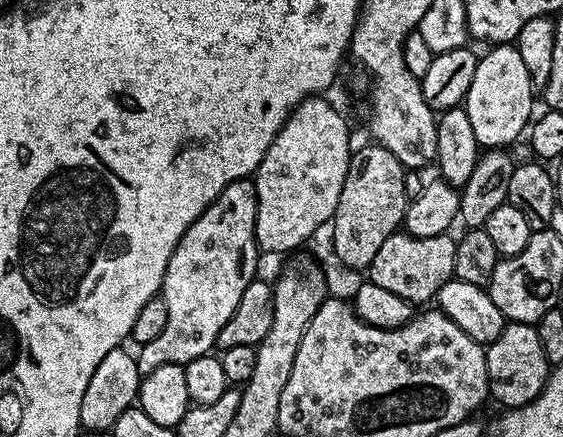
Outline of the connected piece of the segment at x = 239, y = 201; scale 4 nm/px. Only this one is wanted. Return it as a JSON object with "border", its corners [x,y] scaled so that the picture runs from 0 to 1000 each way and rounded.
{"border":[[[435,410],[432,414],[409,419],[409,428],[401,428],[401,437],[394,437],[394,446],[387,446],[387,455],[380,465],[373,465],[373,474],[366,474],[366,483],[359,483],[359,492],[352,492],[352,501],[345,501],[345,510],[337,510],[337,519],[330,529],[330,538],[323,538],[323,547],[316,556],[316,565],[309,565],[309,584],[302,588],[302,602],[295,611],[291,657],[288,664],[288,677],[295,693],[295,748],[275,776],[266,776],[266,785],[247,792],[245,805],[240,810],[249,856],[254,858],[266,849],[275,849],[281,840],[295,840],[295,831],[330,838],[345,822],[371,815],[371,810],[384,799],[387,757],[394,757],[394,748],[401,748],[401,739],[409,730],[409,721],[416,721],[416,703],[423,703],[423,691],[430,686],[430,666],[437,666],[437,657],[444,657],[444,648],[456,641],[458,634],[458,625],[455,625],[455,595],[464,595],[465,581],[462,563],[455,556],[456,501],[458,455],[455,453],[455,416],[448,410]]]}

